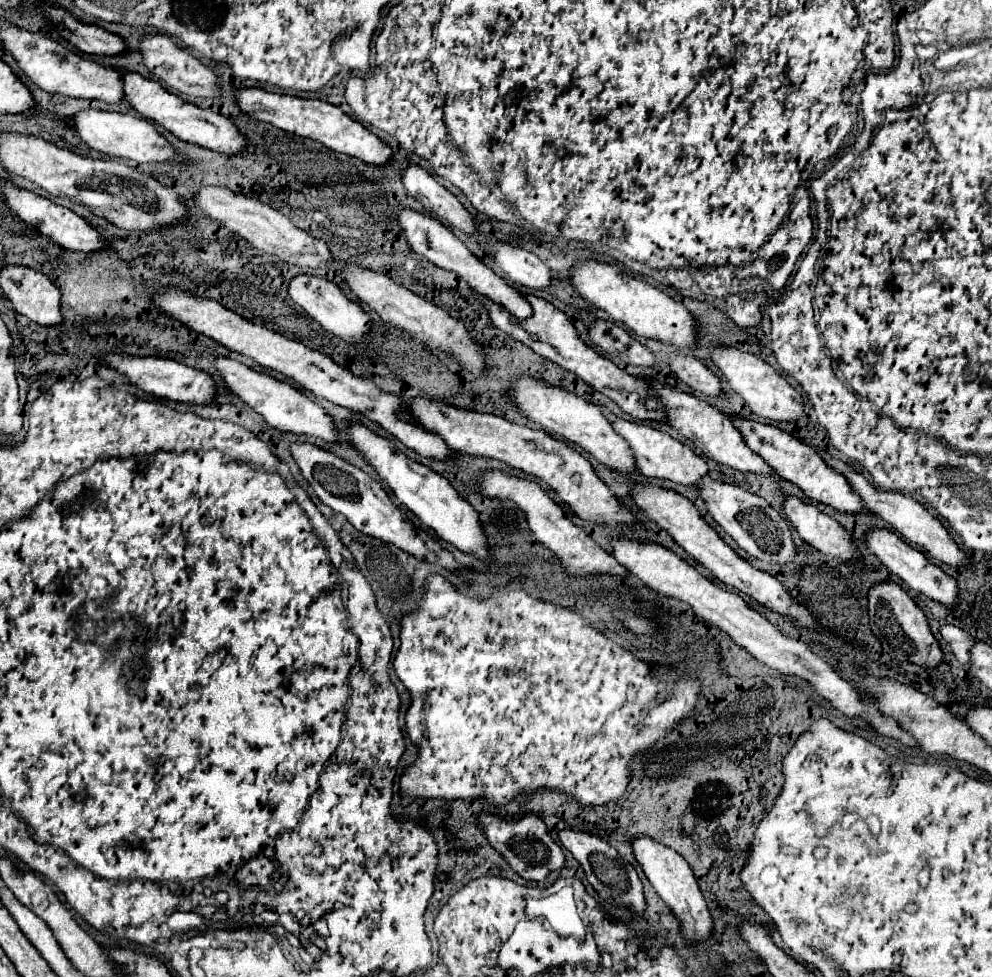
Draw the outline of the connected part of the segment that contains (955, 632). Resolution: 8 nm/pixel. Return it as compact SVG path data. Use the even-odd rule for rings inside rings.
M946 624L946 626L942 626L940 628L940 634L942 634L942 638L944 638L944 642L950 646L950 650L952 650L952 654L956 656L956 660L962 664L962 666L968 666L970 664L970 646L974 644L974 638L968 634L968 632L964 632L962 628L958 628L958 626L952 626L952 624Z

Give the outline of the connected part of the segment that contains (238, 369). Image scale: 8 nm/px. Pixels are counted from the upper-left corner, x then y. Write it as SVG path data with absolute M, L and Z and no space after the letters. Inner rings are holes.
M216 356L214 358L218 376L224 378L226 388L238 396L244 404L248 404L254 412L258 412L260 416L264 416L264 420L282 432L296 432L296 434L308 434L308 436L318 436L324 442L336 442L338 440L338 432L334 430L332 424L332 416L324 412L324 408L320 408L316 402L312 402L310 398L306 398L302 392L298 392L296 388L292 388L286 382L280 382L276 378L270 378L266 374L260 374L256 370L252 370L246 364L240 364L238 360L232 358L224 358L224 356Z

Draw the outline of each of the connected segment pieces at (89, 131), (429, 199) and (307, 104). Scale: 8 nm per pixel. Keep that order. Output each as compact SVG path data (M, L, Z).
M82 110L72 116L72 124L76 134L84 144L90 148L106 154L106 156L118 156L118 158L128 158L138 164L148 164L148 162L182 162L182 156L174 152L174 148L158 134L156 126L140 116L132 114L122 114L122 112L102 112L102 110Z
M408 164L406 168L400 170L400 176L406 192L414 196L424 206L424 210L434 214L436 218L448 220L448 224L456 226L464 234L476 230L476 222L468 214L468 210L450 190L446 190L442 184L436 182L432 172L424 170L418 164Z
M238 88L234 96L236 96L238 108L244 114L248 114L250 118L268 122L280 130L286 130L286 132L292 132L292 134L298 134L304 138L318 140L334 152L350 154L366 164L384 164L392 158L392 150L384 142L380 142L372 132L368 132L360 122L356 122L348 114L344 114L338 106L332 106L324 100L274 94L264 88Z

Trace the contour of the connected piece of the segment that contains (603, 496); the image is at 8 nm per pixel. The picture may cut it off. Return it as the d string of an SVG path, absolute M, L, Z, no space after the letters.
M412 398L408 402L410 414L414 422L430 430L430 434L440 436L452 450L476 456L488 456L502 460L514 468L524 470L526 474L538 476L550 488L554 488L564 504L570 506L574 514L584 520L592 520L598 524L634 524L636 518L616 500L616 496L608 490L608 486L596 476L592 464L578 454L574 448L564 444L562 440L552 438L544 430L534 430L528 426L512 424L494 414L482 414L474 410L462 410L450 406L446 402L436 402L428 398Z

